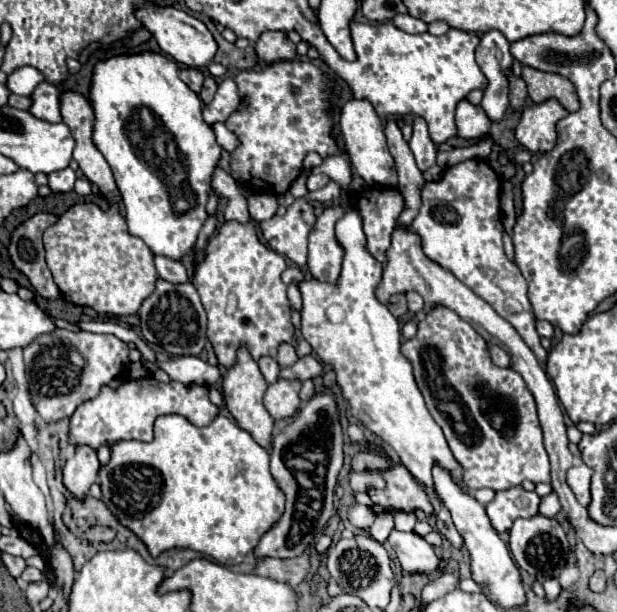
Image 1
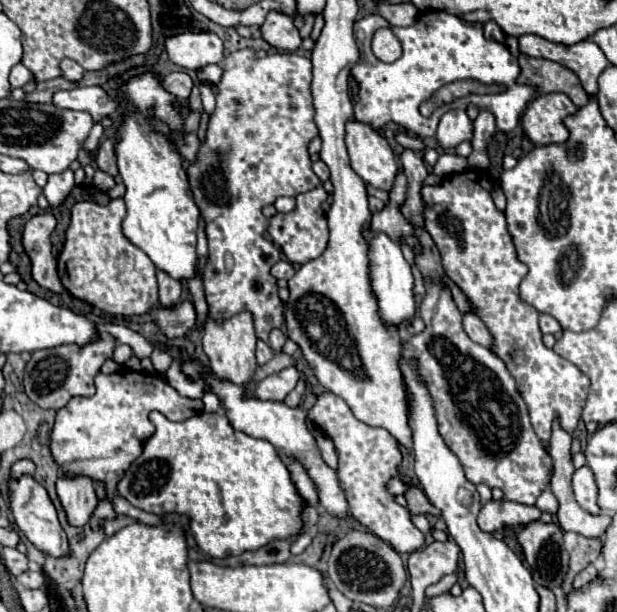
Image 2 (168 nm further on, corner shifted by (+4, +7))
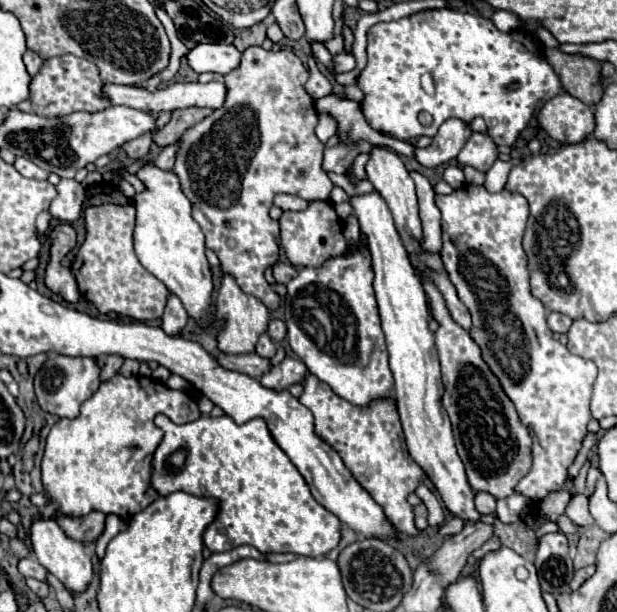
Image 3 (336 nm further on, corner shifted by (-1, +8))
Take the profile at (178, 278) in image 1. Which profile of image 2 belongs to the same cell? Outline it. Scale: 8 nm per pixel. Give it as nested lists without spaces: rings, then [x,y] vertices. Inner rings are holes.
[[[157,271],[157,281],[159,281],[159,303],[161,305],[175,305],[181,297],[181,281],[173,279],[165,271]]]

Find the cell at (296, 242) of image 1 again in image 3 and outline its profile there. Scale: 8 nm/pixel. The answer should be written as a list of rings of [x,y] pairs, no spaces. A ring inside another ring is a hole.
[[[310,202],[302,212],[284,212],[280,218],[280,246],[286,252],[286,258],[296,268],[318,268],[326,260],[340,256],[346,250],[346,238],[342,234],[342,220],[334,212],[334,206],[328,202]]]

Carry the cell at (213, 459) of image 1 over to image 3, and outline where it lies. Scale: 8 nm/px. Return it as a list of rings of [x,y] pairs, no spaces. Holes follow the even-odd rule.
[[[158,414],[154,424],[164,432],[154,460],[152,460],[152,486],[162,494],[176,490],[194,496],[212,496],[220,500],[220,512],[204,534],[204,544],[210,552],[226,552],[236,546],[248,544],[264,552],[292,552],[298,556],[320,558],[334,550],[340,542],[340,520],[314,500],[310,488],[298,468],[290,462],[284,450],[274,442],[266,420],[254,418],[238,426],[230,416],[202,416],[188,424],[174,424],[170,418]]]

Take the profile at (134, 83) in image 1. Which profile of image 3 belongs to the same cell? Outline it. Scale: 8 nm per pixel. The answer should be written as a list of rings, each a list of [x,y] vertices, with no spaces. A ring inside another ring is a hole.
[[[146,164],[136,174],[146,184],[146,190],[134,196],[134,206],[136,206],[136,216],[138,216],[138,224],[136,224],[136,230],[134,230],[134,248],[136,248],[138,260],[142,262],[142,266],[150,274],[154,274],[168,288],[170,294],[180,298],[180,302],[184,304],[188,316],[194,318],[200,328],[220,330],[224,322],[218,320],[212,314],[212,290],[214,290],[214,284],[212,284],[210,264],[208,264],[208,260],[204,256],[204,250],[206,250],[204,248],[204,234],[202,234],[202,228],[192,218],[192,204],[190,204],[190,200],[186,200],[186,196],[182,194],[178,178],[172,172],[162,172],[154,164]]]

